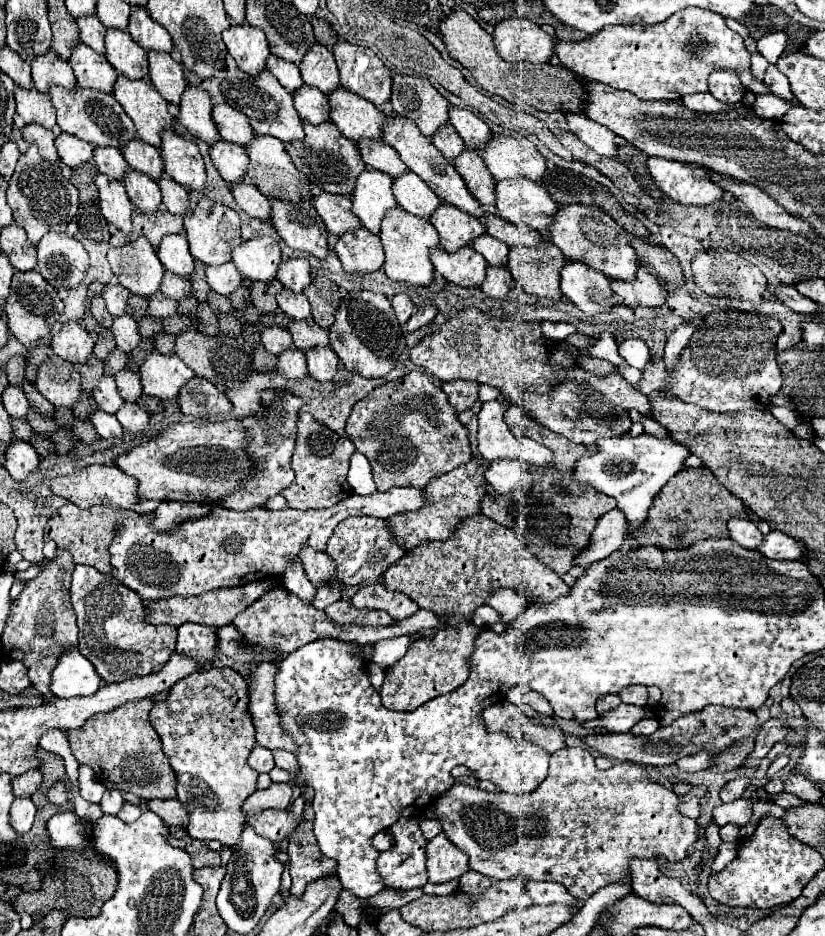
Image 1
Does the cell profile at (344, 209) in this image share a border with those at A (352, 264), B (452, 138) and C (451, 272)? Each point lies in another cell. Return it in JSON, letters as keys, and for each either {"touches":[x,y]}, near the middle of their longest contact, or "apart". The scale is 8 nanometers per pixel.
{"A":{"touches":[349,231]},"B":"apart","C":"apart"}

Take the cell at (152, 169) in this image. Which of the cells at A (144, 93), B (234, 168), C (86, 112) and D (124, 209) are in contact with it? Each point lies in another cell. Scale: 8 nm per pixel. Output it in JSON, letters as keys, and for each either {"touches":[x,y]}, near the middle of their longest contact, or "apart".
{"A":{"touches":[147,143]},"B":"apart","C":{"touches":[128,142]},"D":"apart"}

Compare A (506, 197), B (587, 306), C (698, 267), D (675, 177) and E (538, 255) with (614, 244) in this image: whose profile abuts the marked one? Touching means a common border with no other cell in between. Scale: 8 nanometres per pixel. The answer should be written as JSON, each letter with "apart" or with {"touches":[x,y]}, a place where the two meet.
{"A":{"touches":[552,218]},"B":{"touches":[590,267]},"C":"apart","D":"apart","E":{"touches":[556,246]}}

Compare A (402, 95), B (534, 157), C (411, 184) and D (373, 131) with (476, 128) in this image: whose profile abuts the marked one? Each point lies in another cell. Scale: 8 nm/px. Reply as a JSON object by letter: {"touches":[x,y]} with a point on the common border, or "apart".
{"A":{"touches":[448,114]},"B":{"touches":[486,142]},"C":"apart","D":"apart"}

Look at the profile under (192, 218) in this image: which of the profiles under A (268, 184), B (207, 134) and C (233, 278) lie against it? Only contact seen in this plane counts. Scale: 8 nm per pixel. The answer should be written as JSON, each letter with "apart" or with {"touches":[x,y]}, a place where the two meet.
{"A":"apart","B":"apart","C":{"touches":[218,264]}}

